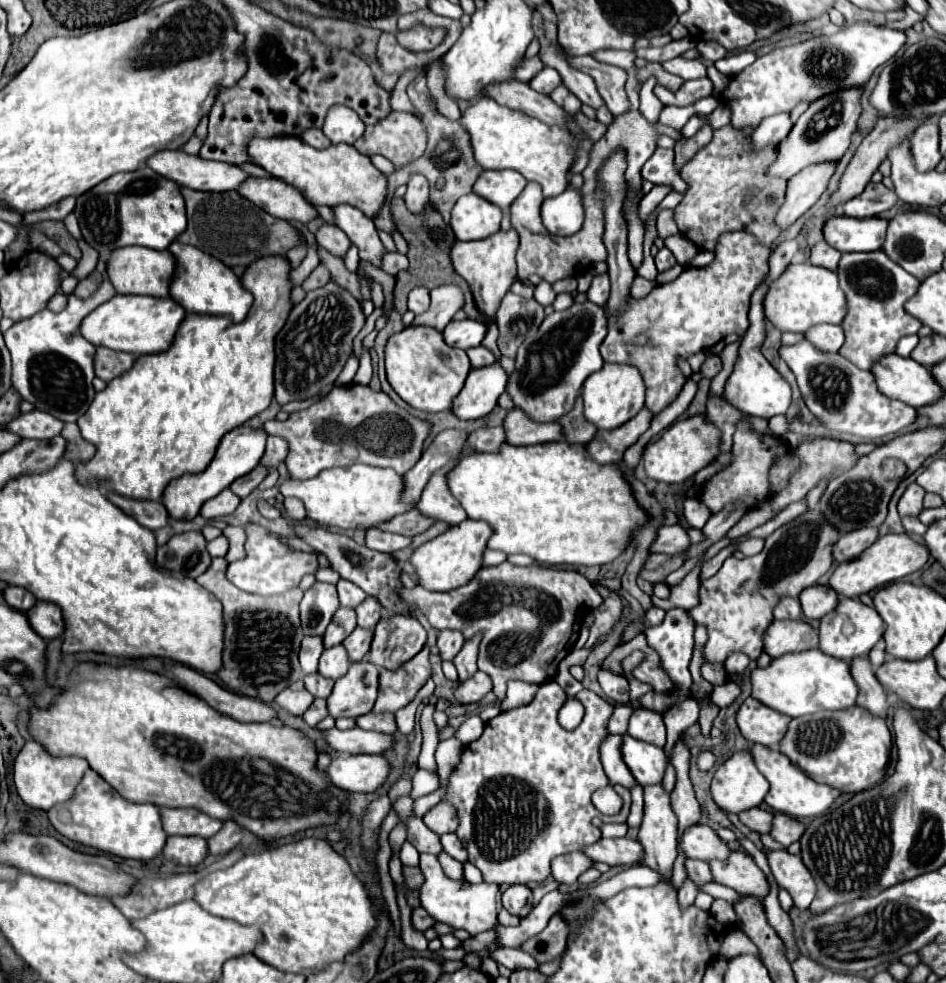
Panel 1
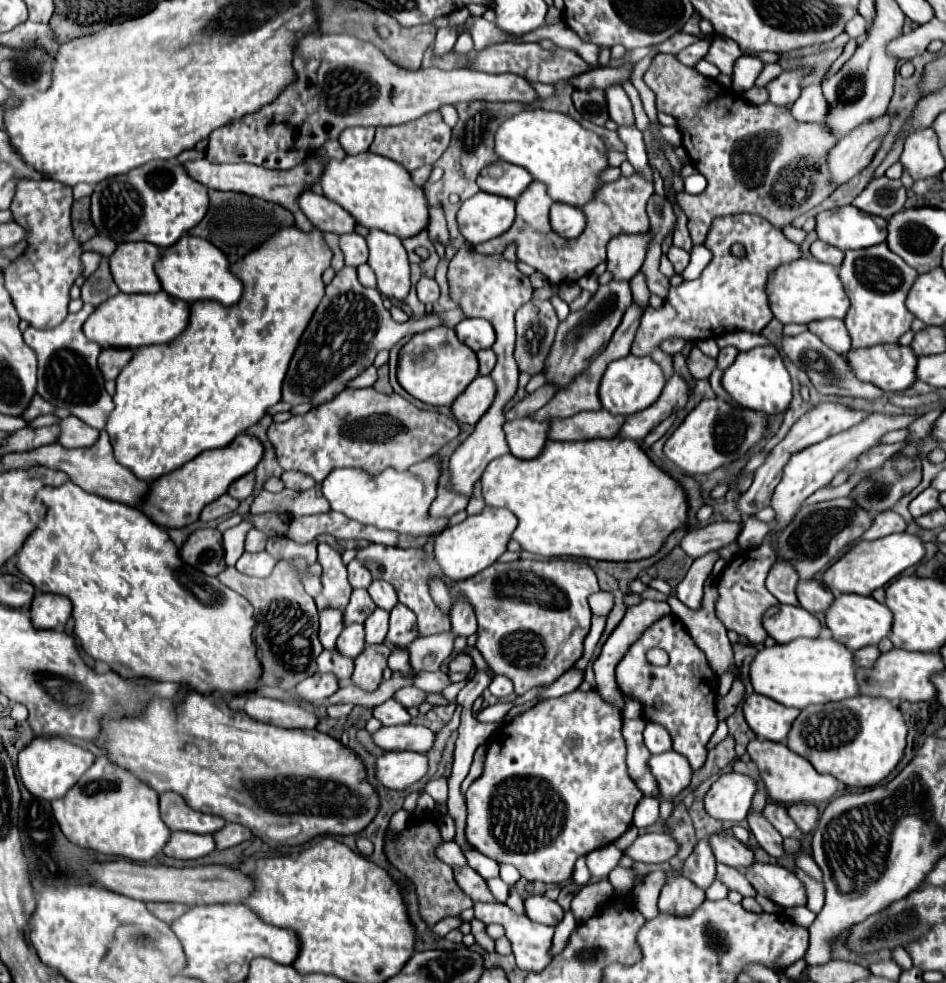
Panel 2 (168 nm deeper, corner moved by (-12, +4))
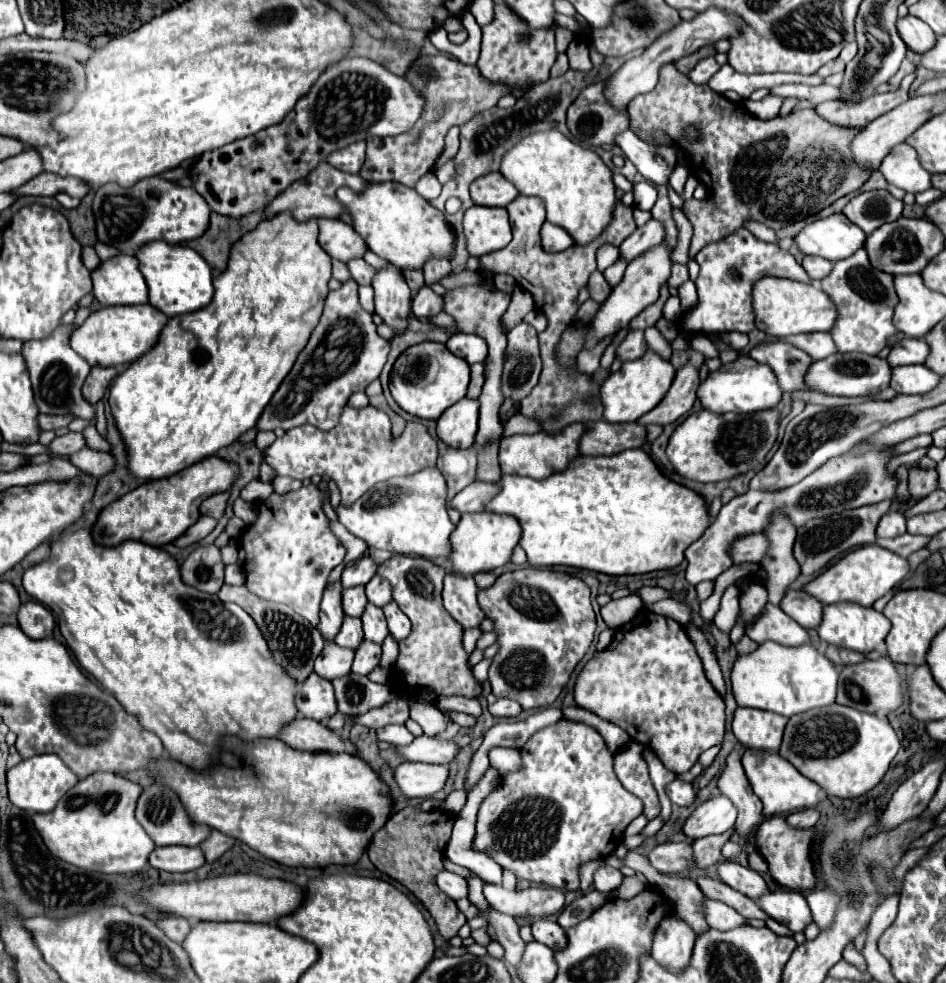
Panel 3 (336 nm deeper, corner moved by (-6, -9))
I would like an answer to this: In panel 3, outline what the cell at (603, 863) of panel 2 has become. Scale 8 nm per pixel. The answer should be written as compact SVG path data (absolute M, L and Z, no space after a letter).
M600 867L594 873L594 889L602 891L602 893L612 893L618 889L618 885L622 883L624 875L619 869L613 867Z

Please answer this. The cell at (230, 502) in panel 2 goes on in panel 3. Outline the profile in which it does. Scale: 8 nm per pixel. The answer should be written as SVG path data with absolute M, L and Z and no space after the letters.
M202 515L182 537L178 537L174 543L178 545L178 547L188 547L188 545L192 545L192 543L198 543L200 539L204 539L208 533L212 533L214 531L214 527L216 527L216 519L214 517L208 517L208 515Z

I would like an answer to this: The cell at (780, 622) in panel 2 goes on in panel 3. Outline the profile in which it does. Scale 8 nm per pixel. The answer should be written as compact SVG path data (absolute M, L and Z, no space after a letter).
M770 603L764 607L760 617L746 627L746 635L756 643L774 641L786 647L798 647L810 643L808 631L800 627L796 621L792 621L780 607Z

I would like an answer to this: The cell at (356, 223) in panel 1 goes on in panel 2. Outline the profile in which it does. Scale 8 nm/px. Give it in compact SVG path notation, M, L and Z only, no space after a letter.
M370 230L366 240L370 248L368 264L376 272L380 294L404 300L410 292L410 264L400 238L380 230Z

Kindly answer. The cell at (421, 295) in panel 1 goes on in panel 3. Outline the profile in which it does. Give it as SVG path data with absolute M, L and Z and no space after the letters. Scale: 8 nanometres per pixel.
M422 287L412 301L412 311L416 317L432 317L442 311L442 297L430 287Z

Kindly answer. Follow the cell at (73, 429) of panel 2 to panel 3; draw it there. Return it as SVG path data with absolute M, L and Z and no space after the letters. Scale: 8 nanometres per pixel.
M84 445L80 451L72 453L72 455L70 455L70 461L72 461L76 467L82 467L82 471L88 471L88 475L92 475L92 477L96 477L96 479L114 469L114 461L112 461L112 457L110 457L108 453L90 449L90 447L86 447L86 445Z

